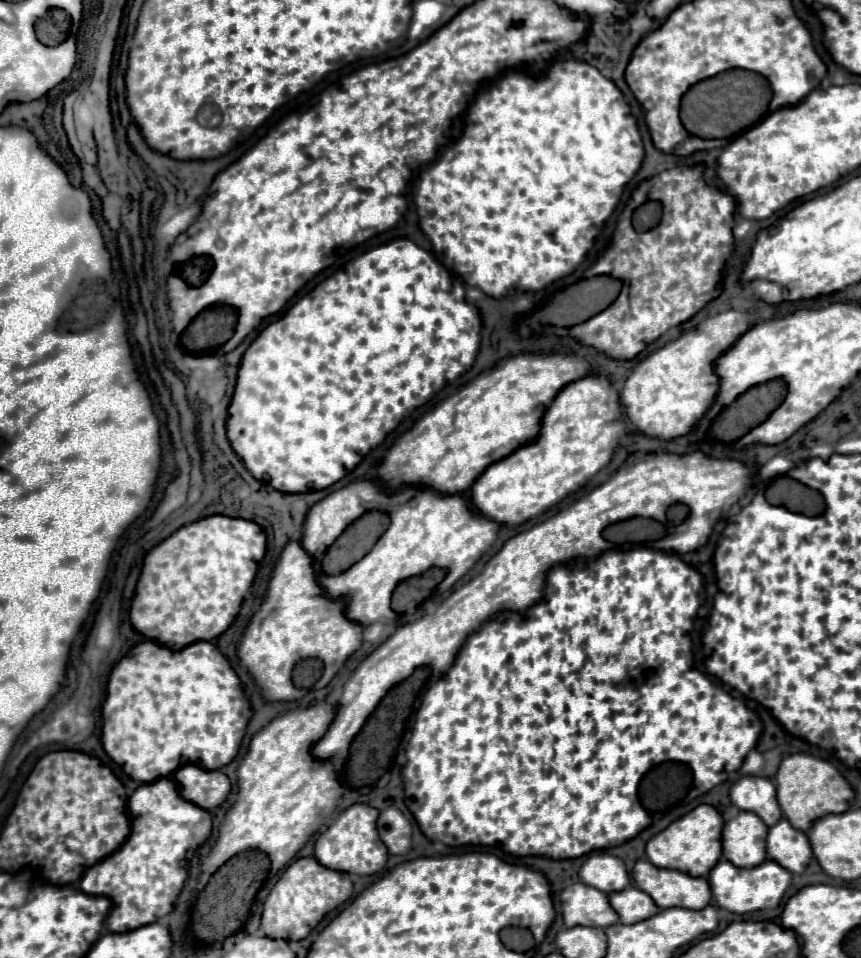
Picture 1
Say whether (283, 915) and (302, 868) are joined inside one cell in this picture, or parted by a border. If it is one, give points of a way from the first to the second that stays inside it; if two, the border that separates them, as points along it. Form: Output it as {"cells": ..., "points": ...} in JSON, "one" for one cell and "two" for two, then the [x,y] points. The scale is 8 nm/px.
{"cells":"one","points":[[279,913]]}

